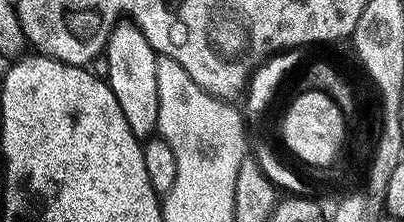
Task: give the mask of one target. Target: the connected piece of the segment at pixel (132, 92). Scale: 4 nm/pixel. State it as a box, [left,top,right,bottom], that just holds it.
[105,19,158,140]

